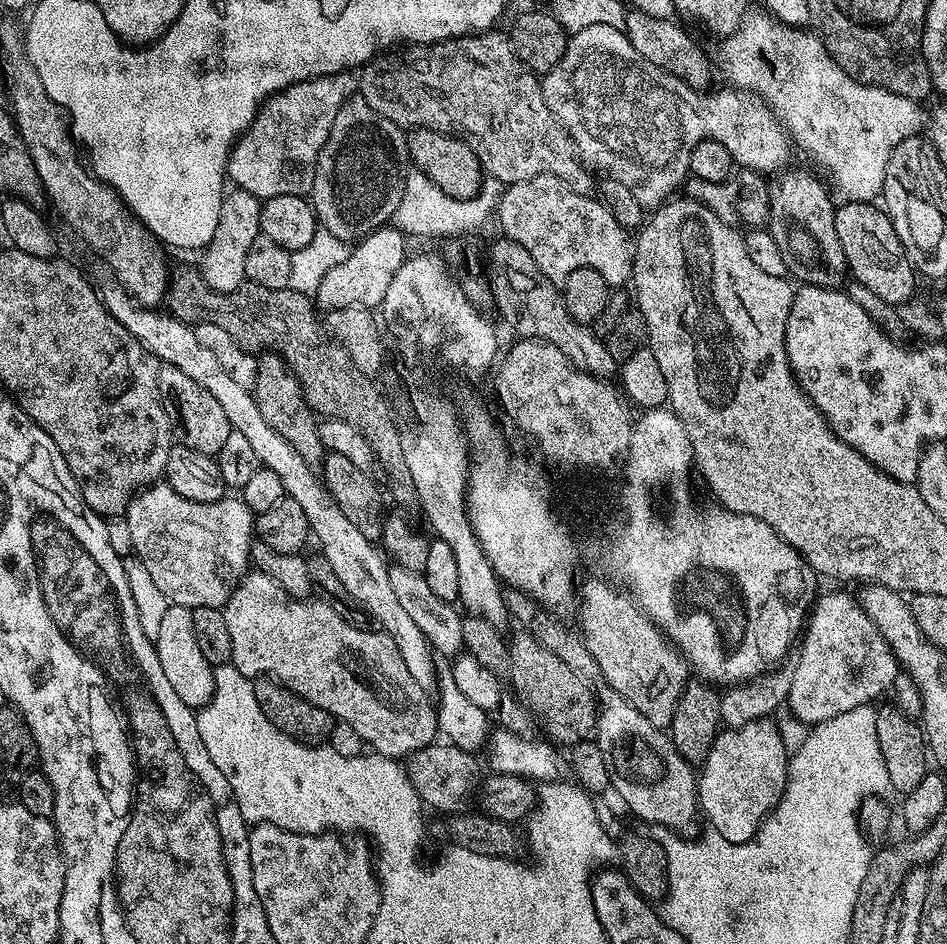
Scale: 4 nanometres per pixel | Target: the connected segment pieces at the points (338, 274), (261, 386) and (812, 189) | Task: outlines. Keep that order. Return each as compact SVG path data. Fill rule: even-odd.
M394 226L377 228L364 237L352 249L344 262L328 270L321 278L321 291L328 310L347 310L351 305L369 310L379 307L394 274L403 264L408 251L404 246L405 235Z
M264 352L256 363L256 378L252 387L254 399L264 420L277 434L295 448L310 462L317 461L322 449L316 434L317 419L315 413L304 400L300 384L286 365L284 359L275 352Z
M781 171L768 189L772 236L784 249L784 261L793 277L796 275L808 282L836 282L832 280L845 275L846 265L842 242L838 242L838 230L834 230L837 205L832 204L833 193L828 193L823 182L808 172L788 171Z

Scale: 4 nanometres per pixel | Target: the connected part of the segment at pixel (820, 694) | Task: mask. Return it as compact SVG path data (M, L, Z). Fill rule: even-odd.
M830 592L820 597L811 607L802 637L798 646L800 654L796 668L791 671L791 684L786 701L795 718L815 726L828 721L838 714L844 714L852 708L873 703L883 691L889 691L900 665L885 639L882 638L873 621L864 612L859 601L844 592Z

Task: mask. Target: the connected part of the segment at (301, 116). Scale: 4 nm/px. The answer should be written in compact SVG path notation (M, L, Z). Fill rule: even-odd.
M352 70L301 80L264 101L260 111L256 113L250 136L268 136L268 140L280 140L280 144L288 144L288 160L292 160L292 164L300 164L300 160L315 163L339 108L353 99L357 92L358 76Z

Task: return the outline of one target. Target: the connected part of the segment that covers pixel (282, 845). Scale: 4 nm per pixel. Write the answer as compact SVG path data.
M253 823L248 834L252 881L264 908L267 904L380 904L374 856L363 839L352 838L356 840L344 845L332 836L336 834L290 832L276 824Z

